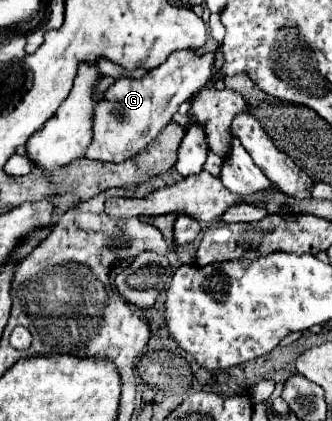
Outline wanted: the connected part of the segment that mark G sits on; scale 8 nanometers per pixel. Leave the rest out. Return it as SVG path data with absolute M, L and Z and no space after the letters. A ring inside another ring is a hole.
M172 53L166 63L144 73L140 79L118 77L94 105L92 119L92 143L88 145L84 159L92 161L126 161L140 153L148 141L152 141L168 121L172 121L178 107L188 101L198 89L212 81L214 55L198 53Z

